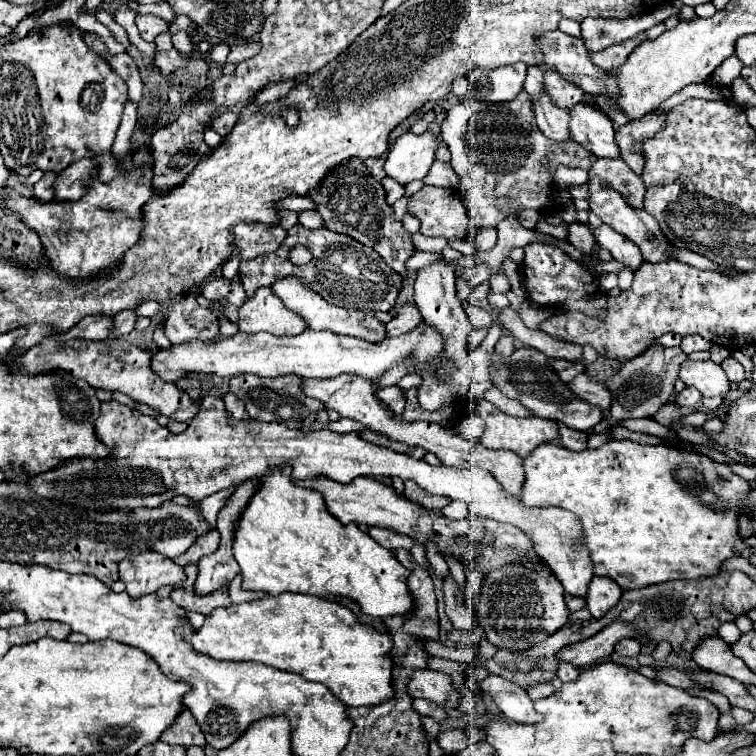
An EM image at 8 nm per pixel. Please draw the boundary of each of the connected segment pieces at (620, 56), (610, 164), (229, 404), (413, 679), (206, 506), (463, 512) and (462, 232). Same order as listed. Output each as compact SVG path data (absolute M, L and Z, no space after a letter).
M645 34L637 36L637 40L629 40L629 42L625 42L625 44L617 44L617 46L613 46L613 48L607 48L605 52L591 54L591 56L593 56L593 62L595 62L597 66L605 68L605 70L617 68L617 66L625 64L625 60L627 60L627 56L631 54L631 50L633 50L635 46L639 46L643 40L645 40Z
M597 158L589 168L589 176L601 178L607 186L625 196L625 200L629 200L633 206L643 206L643 196L645 196L643 180L625 164L625 160Z
M228 392L223 397L225 407L229 416L235 418L236 420L241 420L246 417L245 404L239 400L233 393Z
M417 668L409 674L407 692L411 698L427 698L441 706L459 706L461 694L451 686L451 678L445 672L431 668Z
M221 490L221 492L217 492L213 496L207 496L205 500L197 502L197 508L199 508L199 512L201 512L201 516L205 518L207 524L215 524L217 522L217 512L223 508L225 500L231 494L233 494L233 490Z
M455 500L455 502L447 504L441 512L443 512L443 516L447 516L451 520L461 520L461 518L469 516L469 508L465 508L465 502L461 502L461 500Z
M421 188L411 196L409 212L421 220L421 232L425 236L441 236L449 242L471 236L471 220L465 220L465 202L449 188Z

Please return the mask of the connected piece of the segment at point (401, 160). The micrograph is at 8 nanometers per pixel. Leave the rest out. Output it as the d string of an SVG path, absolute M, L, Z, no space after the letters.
M429 130L423 134L407 132L399 136L385 160L387 176L395 178L399 184L409 184L417 178L425 178L431 164L435 162L439 142L443 142L441 134L435 136Z

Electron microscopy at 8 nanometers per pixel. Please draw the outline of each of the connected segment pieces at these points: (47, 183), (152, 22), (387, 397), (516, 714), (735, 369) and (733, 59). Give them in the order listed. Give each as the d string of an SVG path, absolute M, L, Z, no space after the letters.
M45 172L43 178L33 186L33 192L37 198L41 198L43 202L51 202L53 200L53 182L57 178L57 172Z
M153 14L137 16L135 22L137 22L137 28L139 28L141 38L147 40L147 42L153 42L161 32L167 32L169 30L169 22L165 22L159 16L153 16Z
M387 386L387 388L379 390L377 396L395 414L401 414L403 412L403 408L405 408L405 390L403 388L399 388L399 386Z
M489 674L487 678L481 680L481 690L489 698L493 698L493 702L497 704L497 708L503 712L505 718L513 722L529 722L529 724L541 720L541 716L537 716L533 708L531 698L517 684L511 684L501 676Z
M733 356L725 358L725 360L721 362L721 368L725 370L729 382L741 382L741 380L745 380L745 368L743 368L741 362L735 360Z
M734 54L727 58L711 75L713 84L729 86L731 82L740 76L744 64Z

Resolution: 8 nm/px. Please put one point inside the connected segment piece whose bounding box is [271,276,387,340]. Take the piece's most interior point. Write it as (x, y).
(320, 315)

